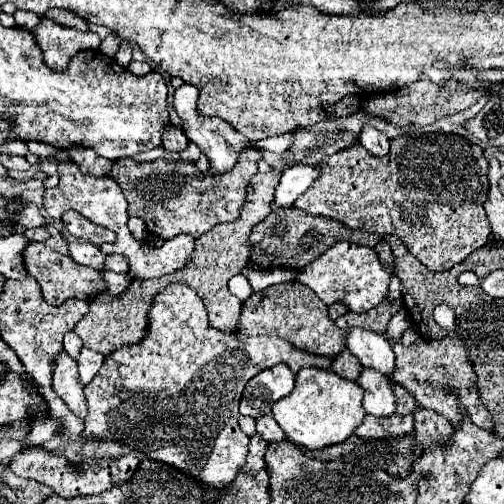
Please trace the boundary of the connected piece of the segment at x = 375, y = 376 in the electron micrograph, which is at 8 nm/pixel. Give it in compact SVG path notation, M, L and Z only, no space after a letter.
M362 367L356 383L366 391L362 401L366 413L386 417L396 411L396 397L390 389L390 381L380 371Z

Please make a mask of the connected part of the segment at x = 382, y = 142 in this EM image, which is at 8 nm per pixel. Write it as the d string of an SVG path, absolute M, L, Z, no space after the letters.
M364 125L362 127L362 131L360 131L360 143L368 151L372 151L372 155L378 155L378 157L386 155L388 149L390 149L390 139L382 131L378 131L374 125Z

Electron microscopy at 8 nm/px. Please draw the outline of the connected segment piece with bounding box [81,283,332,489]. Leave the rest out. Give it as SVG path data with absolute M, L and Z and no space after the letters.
M170 283L164 291L154 295L144 339L106 355L100 371L84 387L88 417L81 436L86 441L92 437L118 439L150 459L168 463L192 475L210 489L224 489L232 485L232 479L236 477L236 471L240 471L240 465L244 465L248 453L250 439L238 427L242 391L254 375L276 363L286 363L298 373L302 367L330 369L332 359L296 351L296 347L280 337L244 337L240 333L220 335L220 331L212 331L204 303L196 291L186 283Z

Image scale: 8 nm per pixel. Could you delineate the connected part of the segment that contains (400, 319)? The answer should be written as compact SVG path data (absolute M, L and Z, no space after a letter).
M398 311L398 313L392 317L392 321L388 323L386 333L388 333L388 337L390 337L392 341L400 341L402 333L404 333L410 325L412 325L410 315L408 315L406 311Z

